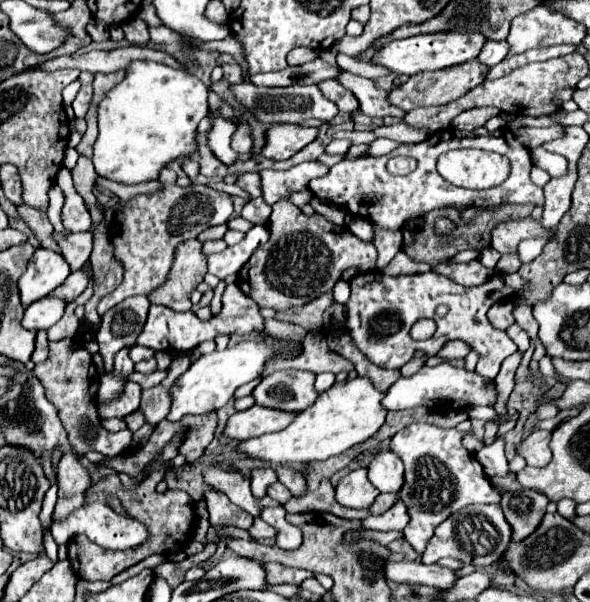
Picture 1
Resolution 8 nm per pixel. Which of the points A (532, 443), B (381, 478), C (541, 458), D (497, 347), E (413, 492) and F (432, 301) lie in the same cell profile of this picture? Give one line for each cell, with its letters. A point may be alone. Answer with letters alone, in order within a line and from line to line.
A C
B
D F
E

